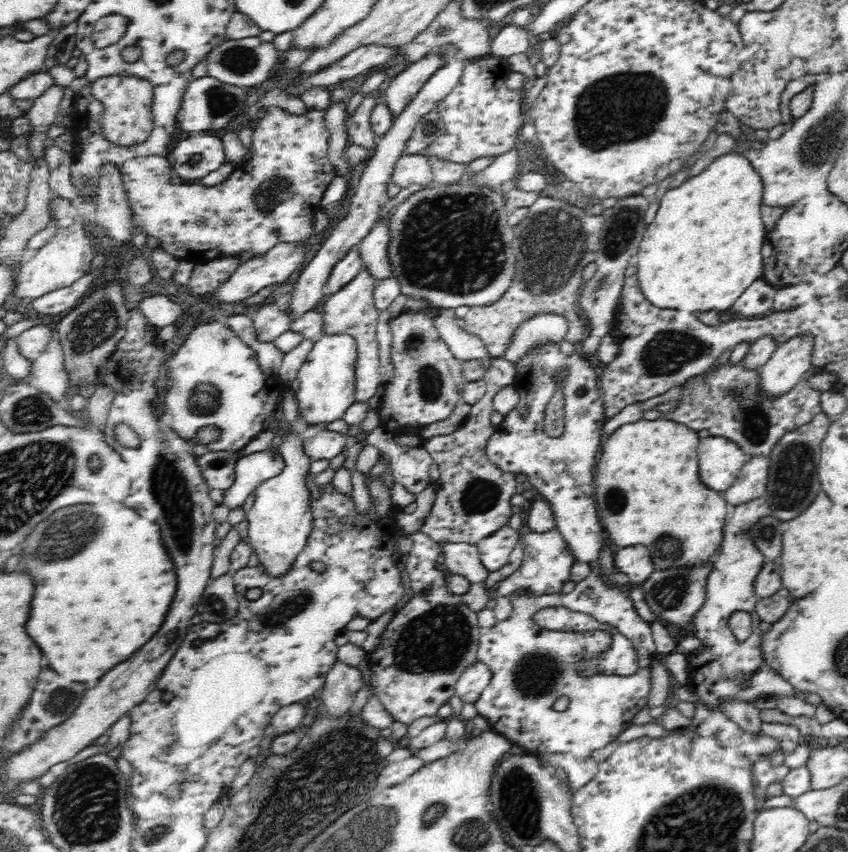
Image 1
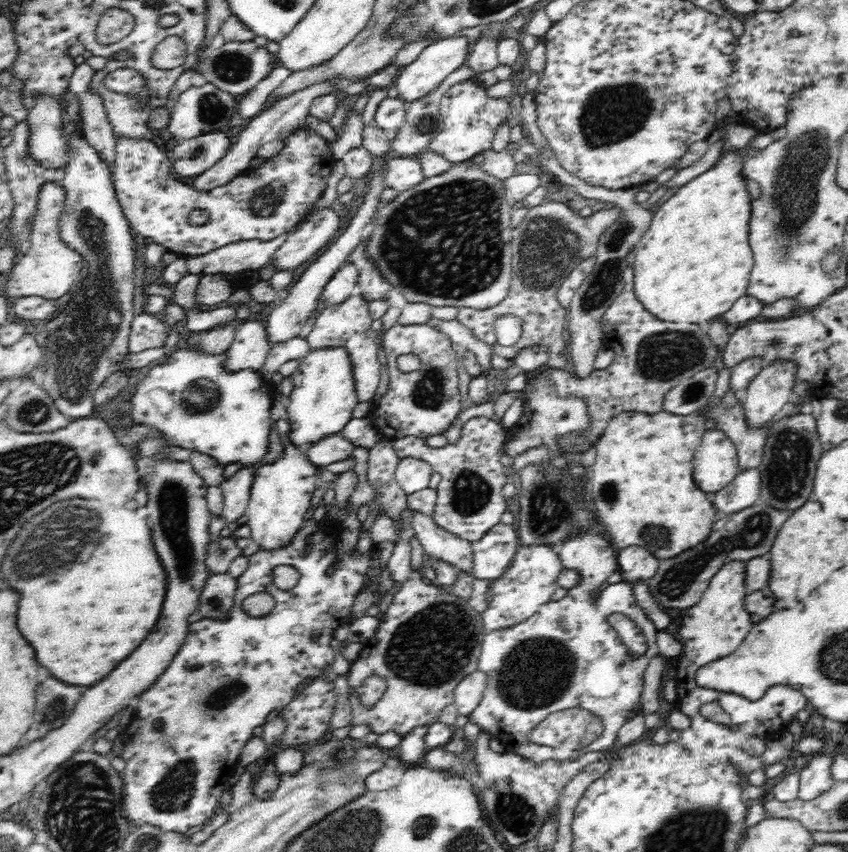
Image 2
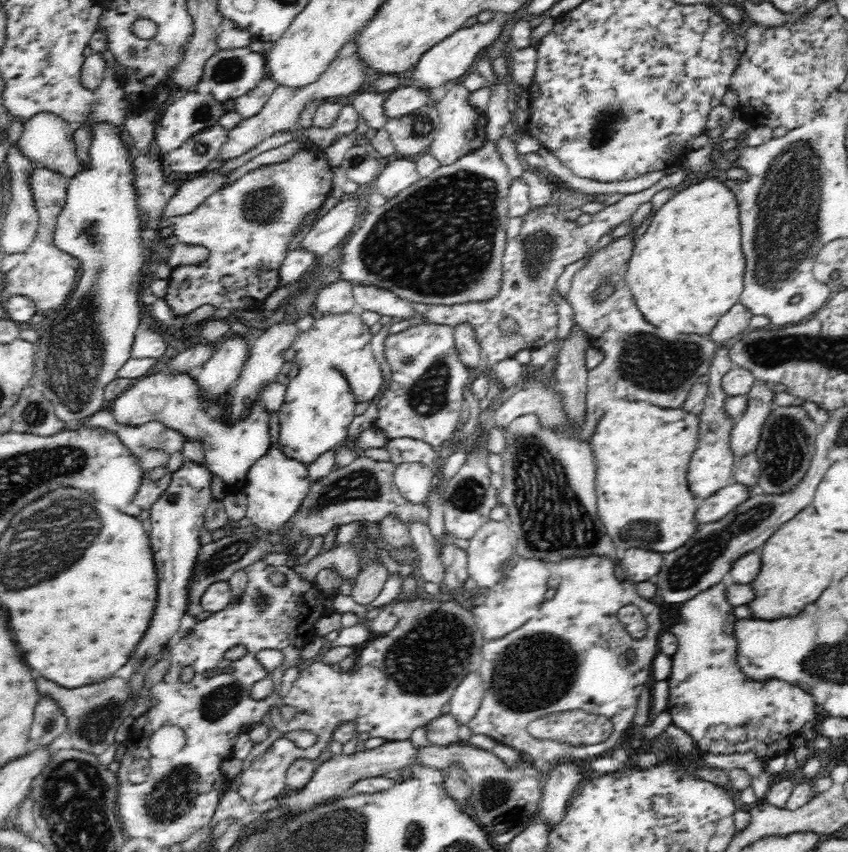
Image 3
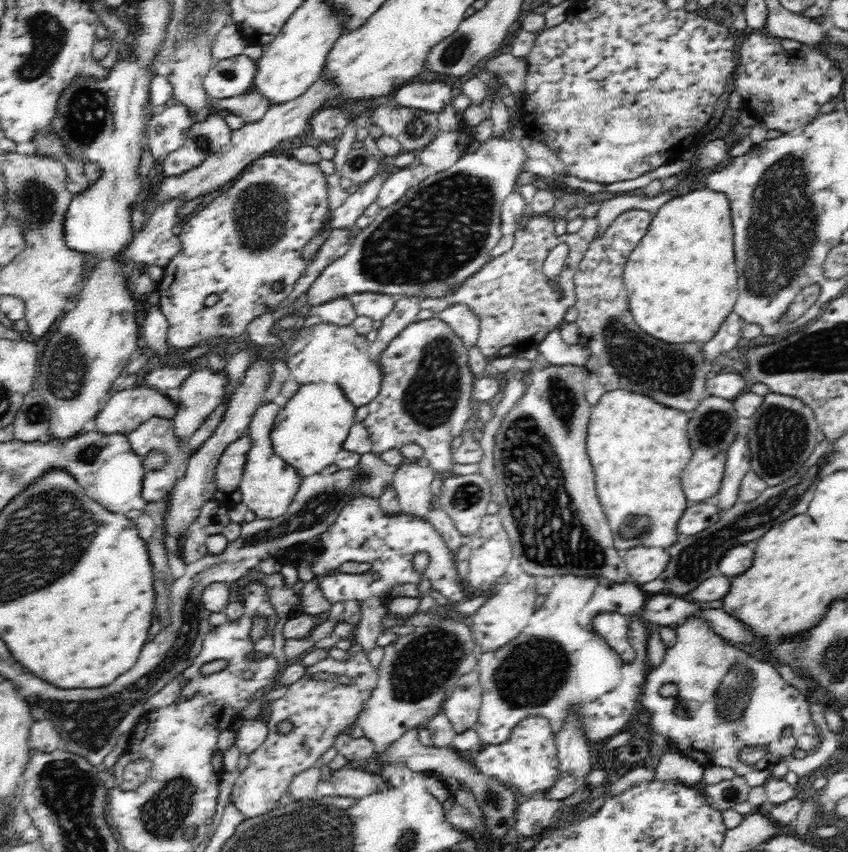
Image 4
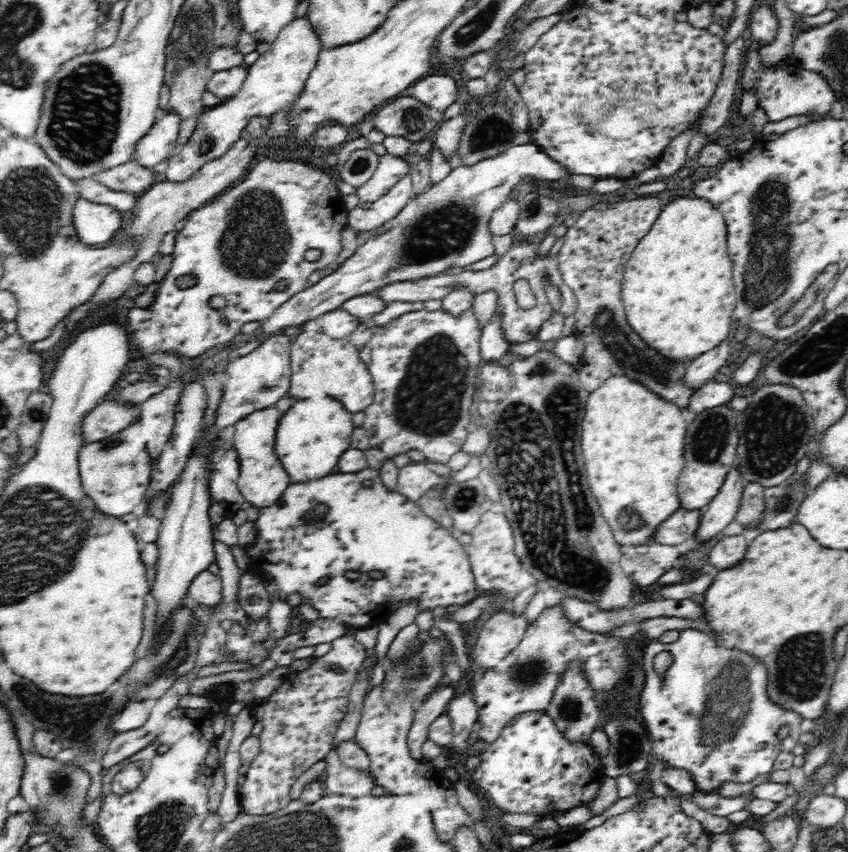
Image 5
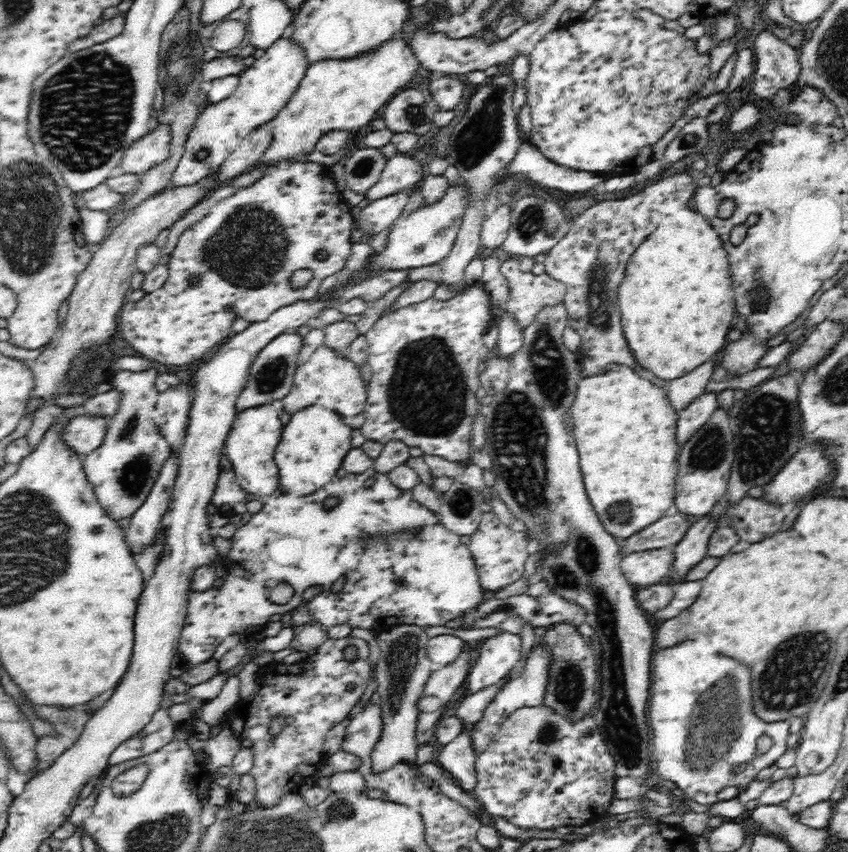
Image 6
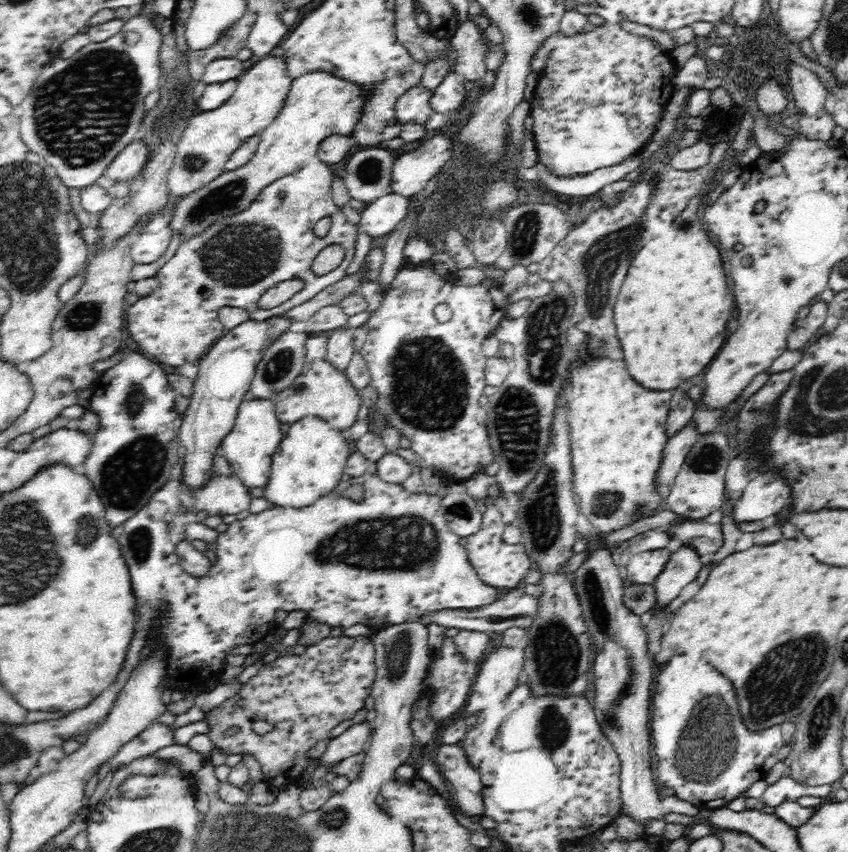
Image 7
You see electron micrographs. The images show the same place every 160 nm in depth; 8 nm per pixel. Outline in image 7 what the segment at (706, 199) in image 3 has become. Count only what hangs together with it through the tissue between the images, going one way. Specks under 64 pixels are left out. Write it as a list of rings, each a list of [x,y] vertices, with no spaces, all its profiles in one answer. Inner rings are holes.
[[[697,199],[691,201],[663,234],[650,239],[636,253],[614,305],[614,320],[628,370],[634,379],[654,390],[672,390],[688,380],[699,379],[702,374],[698,372],[712,362],[720,350],[718,346],[724,344],[726,324],[734,310],[734,296],[728,288],[720,252],[696,214],[698,203]]]

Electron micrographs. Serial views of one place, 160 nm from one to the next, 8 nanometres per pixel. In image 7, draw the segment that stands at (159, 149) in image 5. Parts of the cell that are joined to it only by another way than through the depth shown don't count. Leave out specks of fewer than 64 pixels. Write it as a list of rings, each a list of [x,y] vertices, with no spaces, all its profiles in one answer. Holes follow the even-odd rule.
[[[136,140],[120,151],[112,164],[106,168],[104,176],[114,182],[130,181],[142,172],[150,154],[152,154],[150,145],[142,140]]]

